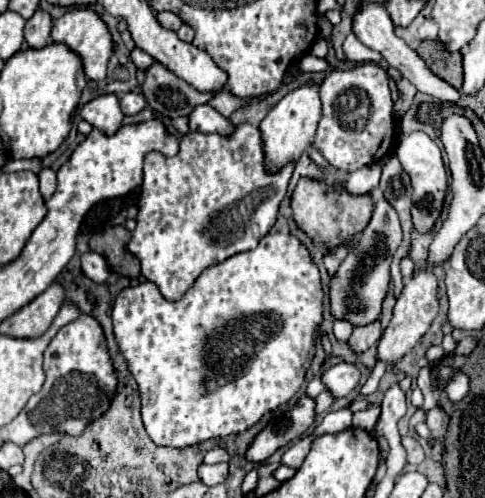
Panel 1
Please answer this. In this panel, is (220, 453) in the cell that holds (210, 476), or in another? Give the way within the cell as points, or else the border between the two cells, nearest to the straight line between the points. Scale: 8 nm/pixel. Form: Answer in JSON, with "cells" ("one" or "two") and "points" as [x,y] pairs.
{"cells":"two","points":[[204,463],[208,465],[218,463],[229,463]]}

